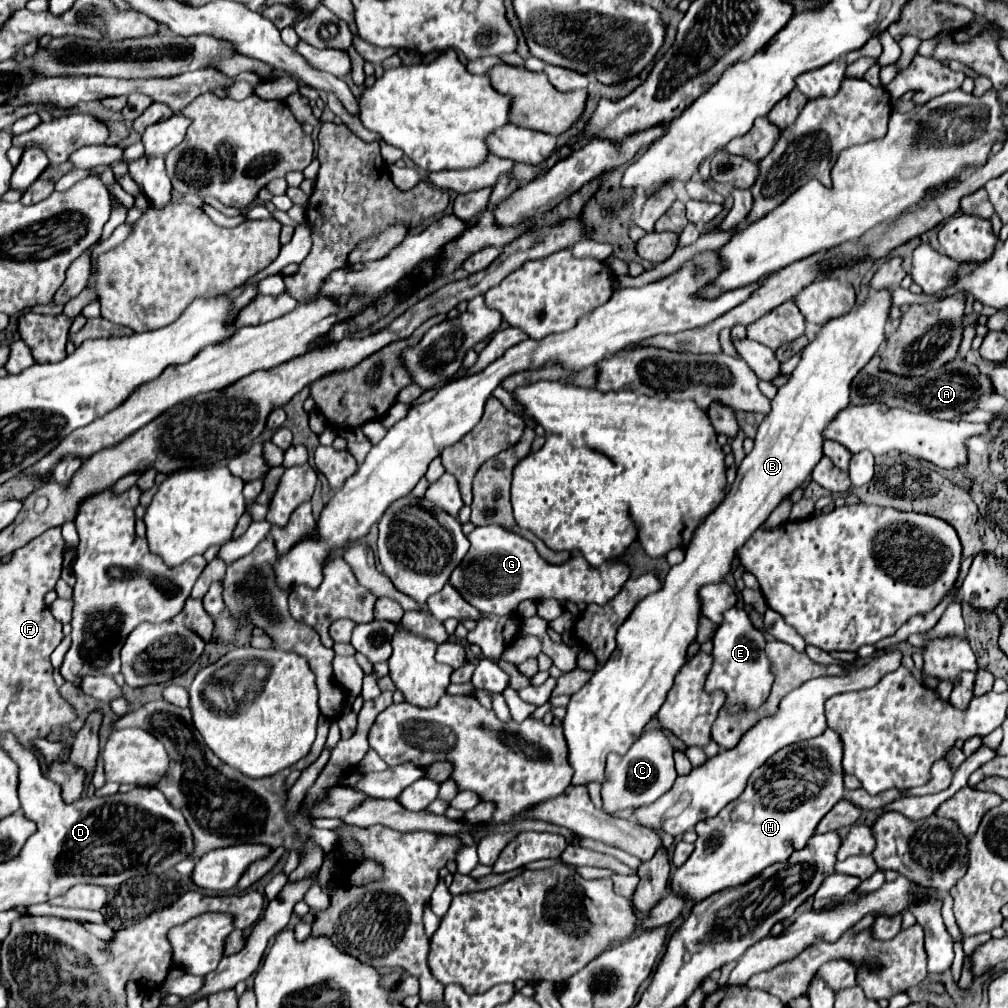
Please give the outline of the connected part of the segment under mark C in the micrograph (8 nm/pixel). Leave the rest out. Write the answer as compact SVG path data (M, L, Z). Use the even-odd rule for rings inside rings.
M646 730L632 746L630 750L620 756L620 754L610 754L606 762L606 782L602 782L602 802L604 810L608 814L616 810L626 810L626 808L638 808L652 804L658 800L668 788L672 788L674 780L678 778L676 768L674 768L674 746L670 744L668 736L664 730Z

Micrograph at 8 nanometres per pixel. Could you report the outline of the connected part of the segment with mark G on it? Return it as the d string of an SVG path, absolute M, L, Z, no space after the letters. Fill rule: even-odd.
M496 524L474 528L468 534L468 540L470 550L462 564L452 572L450 584L456 586L464 600L468 600L480 612L492 612L498 616L514 612L522 600L540 602L546 598L558 598L562 604L566 600L576 604L606 604L618 594L630 574L628 566L618 560L592 568L578 552L572 552L572 558L560 566L550 564L536 552L532 542Z

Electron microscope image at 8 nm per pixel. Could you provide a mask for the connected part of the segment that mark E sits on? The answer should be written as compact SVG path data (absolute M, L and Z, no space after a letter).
M730 608L728 612L724 612L724 622L716 630L712 642L714 642L714 650L712 650L714 664L706 678L704 690L708 694L722 690L726 694L724 710L730 710L736 704L742 704L746 710L760 708L760 704L764 704L764 700L768 698L768 692L774 680L772 662L764 652L764 646L766 646L764 632L752 624L750 616L744 610Z

